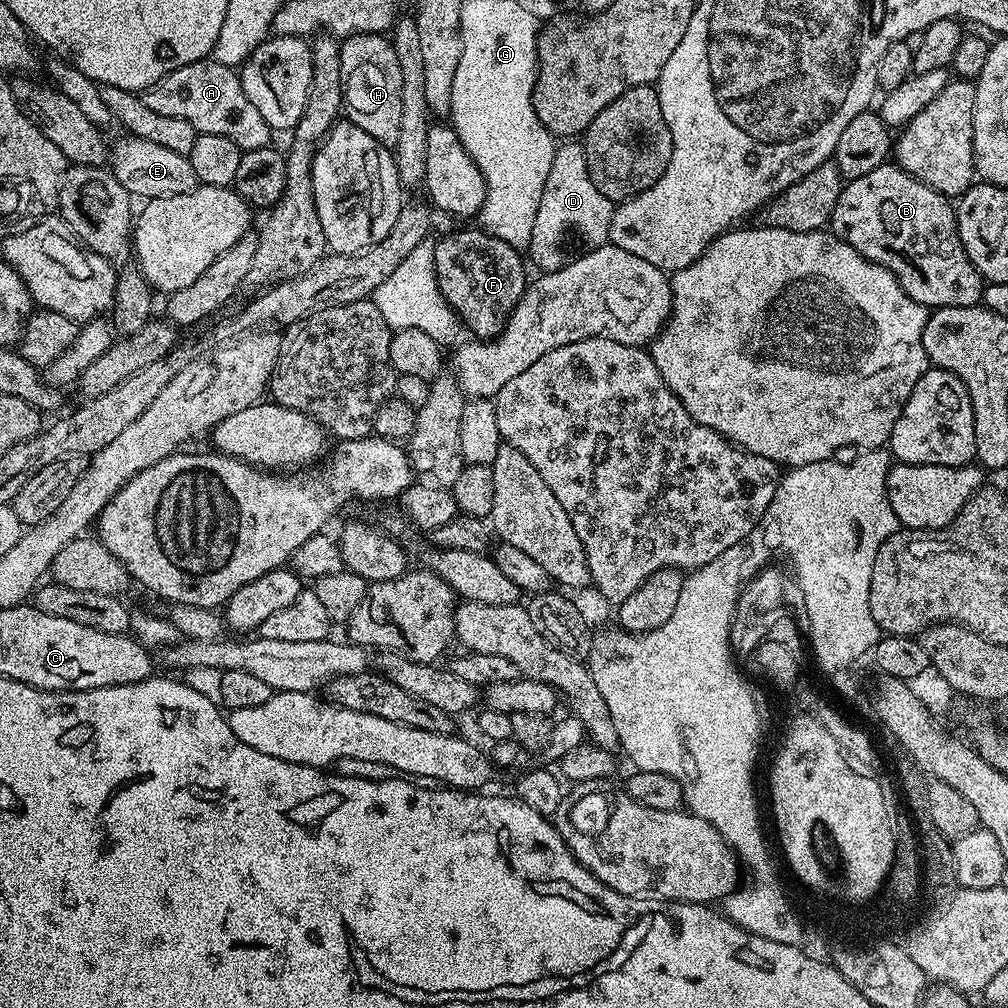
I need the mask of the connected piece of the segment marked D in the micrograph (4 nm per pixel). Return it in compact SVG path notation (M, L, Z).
M561 143L554 154L554 162L550 162L550 174L546 174L546 190L542 190L538 218L534 218L534 234L527 246L527 251L532 252L533 262L540 267L539 271L557 272L564 267L566 255L560 249L560 235L567 228L577 228L589 240L589 245L609 243L613 211L613 200L606 198L590 178L583 143Z

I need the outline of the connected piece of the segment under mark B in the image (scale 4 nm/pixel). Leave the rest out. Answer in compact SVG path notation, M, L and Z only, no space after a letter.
M893 163L878 166L870 170L870 174L862 174L862 178L854 178L841 187L830 221L830 231L842 242L854 246L854 250L861 252L867 260L890 269L904 293L925 309L974 308L981 303L985 281L970 262L958 238L956 210L949 197L915 180Z

